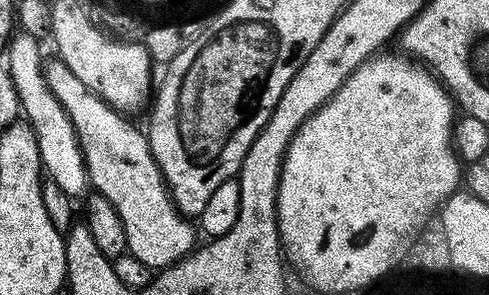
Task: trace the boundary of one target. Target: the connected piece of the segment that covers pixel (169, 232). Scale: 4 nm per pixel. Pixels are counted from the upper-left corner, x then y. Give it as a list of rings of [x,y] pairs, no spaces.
[[[53,59],[53,64],[49,63],[44,68],[44,76],[54,97],[58,98],[58,102],[65,108],[65,112],[69,115],[70,122],[73,123],[74,130],[77,132],[77,141],[84,155],[85,168],[88,171],[91,187],[99,195],[107,198],[114,206],[114,210],[118,210],[118,218],[122,218],[130,255],[139,258],[141,262],[146,262],[146,266],[150,266],[153,270],[169,268],[170,265],[177,264],[183,256],[188,255],[197,247],[198,232],[193,221],[189,217],[183,216],[172,203],[172,193],[169,192],[168,185],[164,182],[164,175],[161,174],[160,167],[156,164],[154,154],[148,145],[147,135],[141,129],[139,132],[128,121],[131,119],[125,113],[107,104],[96,92],[91,92],[86,86],[86,82],[82,82],[82,78],[78,78],[78,74],[74,74],[74,70],[70,70],[70,66],[63,64],[60,59]]]

